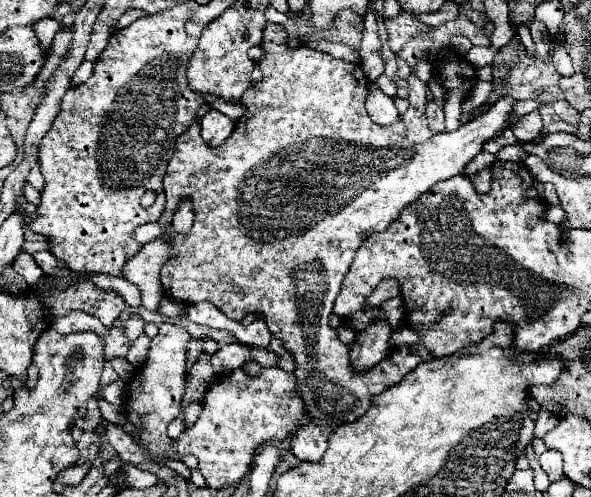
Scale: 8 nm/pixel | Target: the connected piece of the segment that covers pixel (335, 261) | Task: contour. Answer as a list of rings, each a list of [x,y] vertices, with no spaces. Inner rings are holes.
[[[273,22],[265,26],[261,48],[265,50],[259,62],[263,80],[241,98],[247,110],[237,120],[233,134],[221,146],[213,148],[201,140],[201,120],[197,118],[177,138],[173,158],[163,178],[167,196],[165,210],[159,222],[137,228],[133,238],[145,244],[161,236],[161,232],[171,226],[173,212],[181,198],[189,196],[193,200],[195,222],[187,236],[171,232],[171,258],[161,268],[165,294],[183,304],[211,302],[237,322],[247,314],[261,312],[271,334],[285,344],[297,362],[297,392],[305,402],[305,410],[321,422],[353,422],[367,412],[371,396],[383,392],[389,384],[397,384],[421,362],[419,356],[411,354],[409,344],[405,344],[393,348],[391,356],[369,372],[351,372],[349,346],[329,328],[327,318],[353,254],[363,238],[389,228],[401,210],[419,200],[431,186],[461,174],[465,164],[481,152],[483,142],[507,126],[513,98],[505,96],[497,100],[493,108],[461,124],[455,132],[441,132],[429,142],[415,144],[407,140],[401,120],[391,126],[377,126],[371,122],[365,108],[369,80],[365,80],[359,62],[347,62],[309,46],[289,48],[285,30]]]

